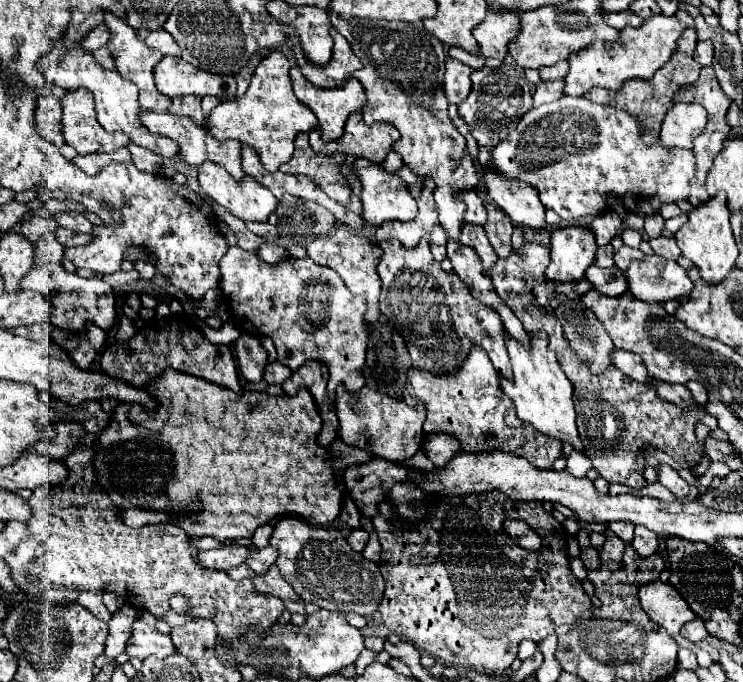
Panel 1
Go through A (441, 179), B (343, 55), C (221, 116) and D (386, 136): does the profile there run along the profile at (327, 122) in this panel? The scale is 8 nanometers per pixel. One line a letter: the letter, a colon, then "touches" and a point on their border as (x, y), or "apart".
A: touches (362, 88)
B: touches (317, 86)
C: touches (300, 100)
D: touches (345, 123)

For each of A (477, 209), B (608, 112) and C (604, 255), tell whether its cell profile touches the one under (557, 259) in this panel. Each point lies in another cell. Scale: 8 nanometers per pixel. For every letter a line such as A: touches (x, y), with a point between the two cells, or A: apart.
A: apart
B: touches (574, 223)
C: touches (595, 254)

